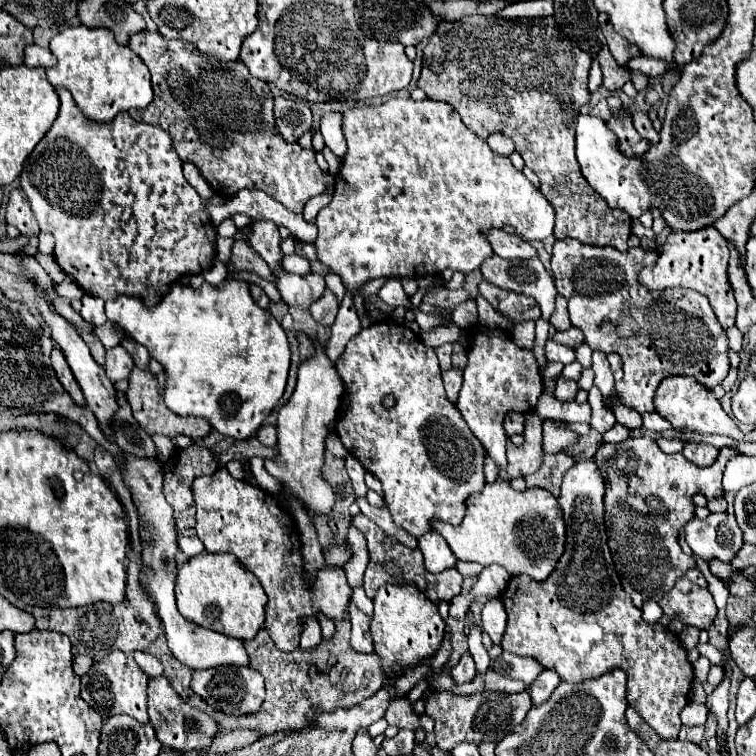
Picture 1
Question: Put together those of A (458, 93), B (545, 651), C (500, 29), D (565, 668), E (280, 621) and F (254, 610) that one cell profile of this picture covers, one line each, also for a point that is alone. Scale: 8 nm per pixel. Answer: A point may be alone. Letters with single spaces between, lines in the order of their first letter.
A C
B D
E
F

